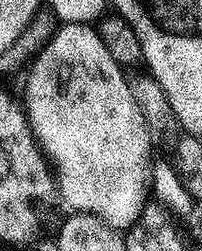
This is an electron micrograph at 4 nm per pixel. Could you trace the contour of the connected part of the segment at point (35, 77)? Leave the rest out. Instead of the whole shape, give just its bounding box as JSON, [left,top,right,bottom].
[24,23,152,230]

